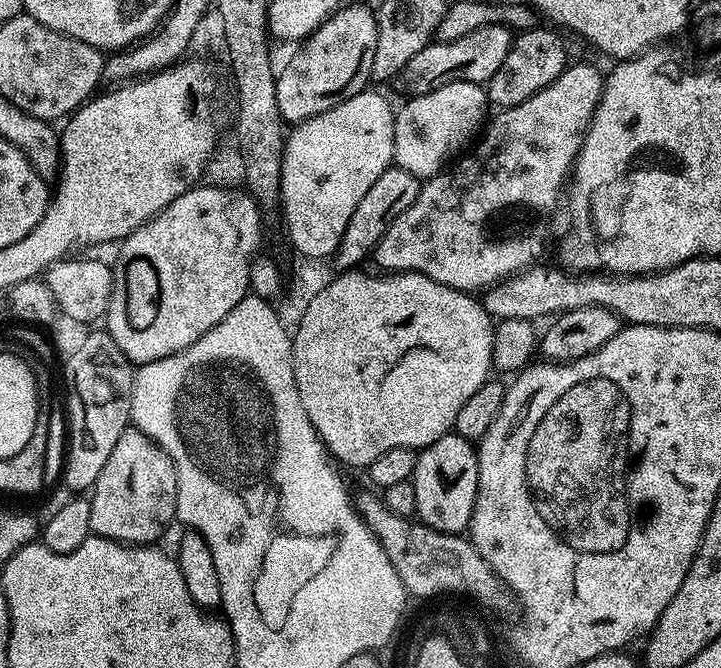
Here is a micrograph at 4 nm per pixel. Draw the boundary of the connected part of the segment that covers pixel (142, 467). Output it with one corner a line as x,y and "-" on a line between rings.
135,426
118,438
110,458
106,458
106,466
102,466
102,474
98,474
96,485
90,489
90,533
93,536
110,538
119,544
138,544
152,546
156,540
176,520
176,467
171,458
166,455
145,432
139,432

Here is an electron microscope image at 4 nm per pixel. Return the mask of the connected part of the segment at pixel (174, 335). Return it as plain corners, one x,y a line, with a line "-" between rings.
197,186
174,198
170,206
166,206
142,226
138,226
138,230
131,232
125,240
119,241
120,253
117,254
116,264
114,263
112,268
112,293
106,317
106,330
112,335
114,342
118,342
118,350
122,350
122,354
126,354
126,358
132,361
133,365
154,362
158,358
166,358
170,354
186,350
186,346
198,342
198,338
202,338
206,330
218,326
218,322
222,322
222,318
226,318
226,314
230,314
230,310
234,310
234,306
238,306
238,302
242,302
242,298
249,295
250,266
253,260
261,255
263,248
260,247
264,244
264,216
260,211
261,205
247,190
241,190
239,187

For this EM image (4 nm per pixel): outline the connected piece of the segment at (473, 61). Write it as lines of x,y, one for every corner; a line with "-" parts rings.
503,23
500,24
484,24
470,34
462,34
453,40
437,39
418,50
418,54
414,54
414,58
410,58
406,66
402,66
398,77
398,85
405,92
405,97
430,94
450,82
487,85
488,80
494,78
494,70
502,66
502,58
506,58
514,39
513,33

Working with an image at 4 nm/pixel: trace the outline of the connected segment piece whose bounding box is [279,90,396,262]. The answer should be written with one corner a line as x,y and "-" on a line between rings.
363,90
354,94
349,100
343,101
338,106
334,106
330,110
326,110
322,114
318,114
316,117
311,117
306,121
297,123
295,127
287,133
286,143
284,146
284,165
282,166
282,174
280,175
280,199
279,203
284,204
284,224
288,227
288,240
297,249
295,250
299,255
309,256
310,258
316,258
321,262
335,257
338,246
342,242
342,234
346,234
346,226
350,222
350,218
354,215
354,210
358,206
358,202
364,197
365,188
374,186
376,179
380,177
390,166
390,160
387,155
384,156
328,156
325,160
320,160
317,164
308,164
308,144
384,144
384,146
390,146
394,142
394,126
396,125
396,112
394,108
388,105
388,100
380,92
370,92
371,90

